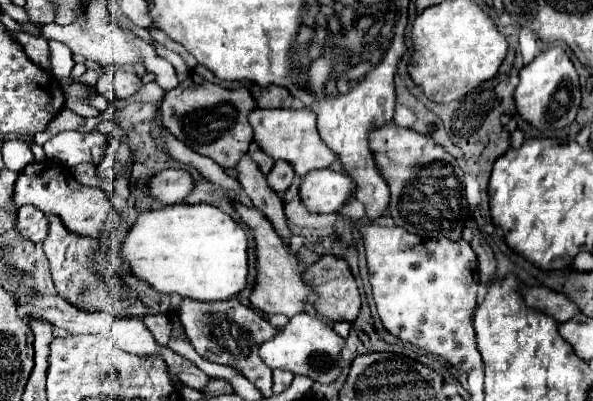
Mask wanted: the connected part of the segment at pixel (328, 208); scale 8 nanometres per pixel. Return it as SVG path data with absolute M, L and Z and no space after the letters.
M328 168L314 170L302 176L298 194L308 210L332 214L354 196L354 182L344 172L332 172Z

